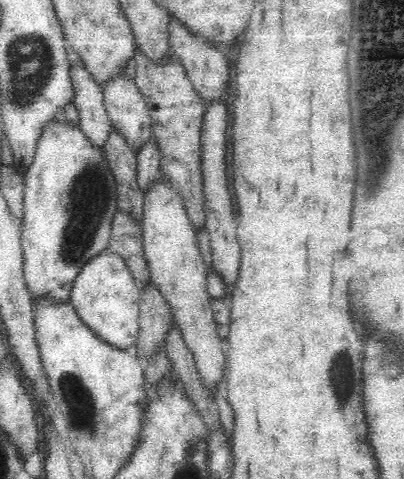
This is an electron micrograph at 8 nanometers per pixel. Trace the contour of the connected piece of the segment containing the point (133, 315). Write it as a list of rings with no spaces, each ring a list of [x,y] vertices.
[[[103,252],[88,261],[73,284],[70,298],[69,304],[82,323],[108,346],[124,350],[137,344],[141,293],[118,255]]]

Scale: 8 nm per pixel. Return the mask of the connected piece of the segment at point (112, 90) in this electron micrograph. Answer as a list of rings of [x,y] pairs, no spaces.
[[[124,74],[101,89],[112,130],[120,135],[124,143],[128,143],[132,151],[138,152],[151,142],[153,128],[150,111],[137,84]]]

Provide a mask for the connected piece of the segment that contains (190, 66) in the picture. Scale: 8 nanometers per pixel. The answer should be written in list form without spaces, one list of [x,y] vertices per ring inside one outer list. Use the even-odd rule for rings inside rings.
[[[172,17],[169,18],[169,33],[173,56],[184,67],[186,76],[191,80],[200,98],[204,99],[204,102],[208,104],[224,101],[222,96],[228,90],[228,82],[230,82],[230,70],[228,69],[228,61],[224,56],[225,54],[222,54],[216,47],[212,47],[212,44],[189,34],[188,30],[185,30],[184,25],[178,23]]]

